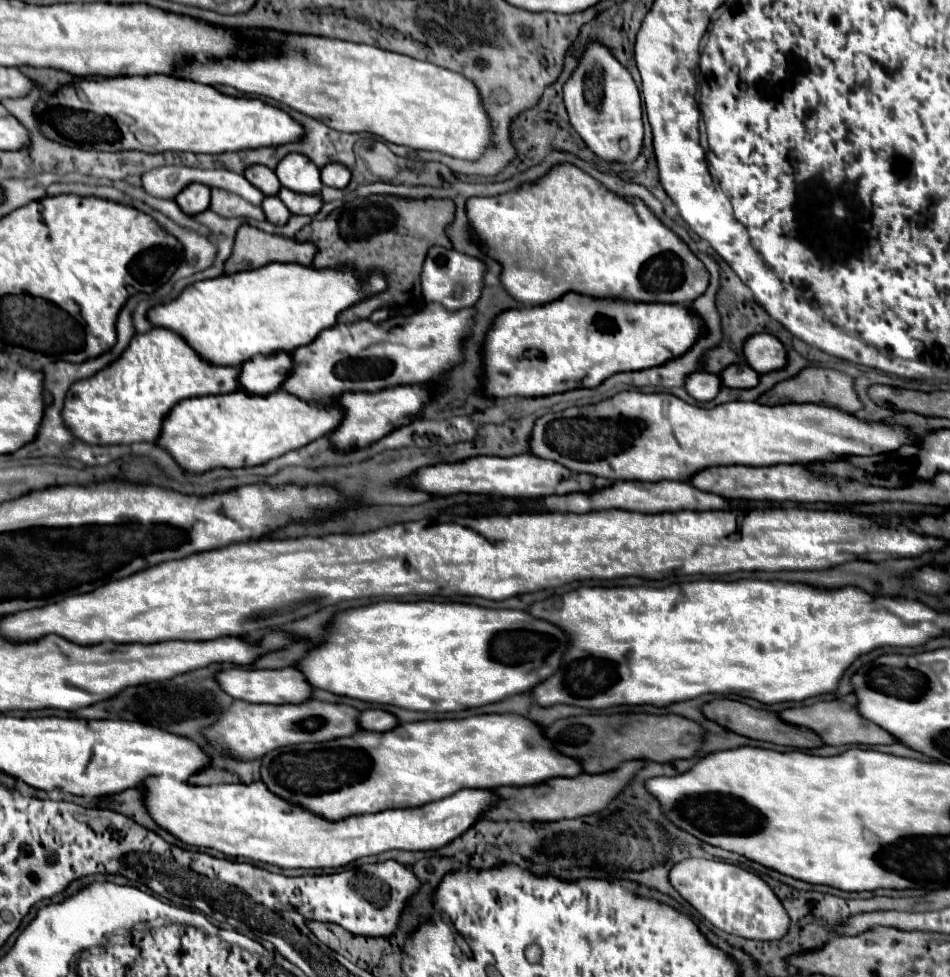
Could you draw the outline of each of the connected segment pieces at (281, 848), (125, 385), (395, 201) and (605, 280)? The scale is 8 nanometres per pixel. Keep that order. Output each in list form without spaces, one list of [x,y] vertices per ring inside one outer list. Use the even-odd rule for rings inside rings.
[[[164,776],[150,778],[144,788],[152,818],[186,844],[214,848],[226,856],[258,860],[280,868],[308,870],[346,866],[358,858],[388,850],[426,852],[444,848],[500,804],[500,796],[494,790],[464,788],[420,808],[358,814],[330,822],[304,806],[296,806],[272,794],[262,780],[252,784],[190,786]]]
[[[152,328],[136,334],[118,360],[70,386],[62,420],[66,430],[86,444],[156,442],[162,420],[174,404],[184,398],[234,392],[238,388],[236,372],[238,368],[212,366],[200,360],[176,332]]]
[[[368,196],[356,198],[342,208],[328,214],[324,220],[314,220],[306,224],[296,236],[296,240],[312,242],[318,246],[312,266],[316,268],[340,268],[350,264],[364,276],[364,272],[380,270],[388,282],[388,288],[380,294],[368,296],[358,304],[340,312],[338,322],[358,322],[370,318],[374,310],[382,306],[410,306],[418,304],[420,294],[420,270],[424,258],[432,246],[450,248],[450,240],[444,236],[444,200],[406,200],[392,196]]]
[[[572,164],[552,168],[540,184],[492,198],[470,198],[466,214],[480,252],[500,262],[502,288],[522,306],[548,304],[566,292],[686,306],[708,288],[704,264],[640,200],[616,196]]]

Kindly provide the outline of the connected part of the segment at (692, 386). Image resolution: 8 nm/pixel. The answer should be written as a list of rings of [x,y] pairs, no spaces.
[[[692,372],[692,374],[686,376],[684,388],[686,388],[686,392],[694,400],[708,402],[708,400],[712,400],[718,394],[720,384],[722,384],[720,376],[716,376],[716,374],[710,374],[710,372]]]

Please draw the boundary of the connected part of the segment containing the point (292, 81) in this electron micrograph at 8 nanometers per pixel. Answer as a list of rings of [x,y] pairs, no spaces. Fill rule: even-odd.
[[[244,30],[246,34],[268,36],[270,42],[276,42],[284,54],[254,58],[248,62],[242,60],[212,60],[212,62],[190,62],[186,66],[186,78],[200,84],[228,84],[242,92],[268,96],[278,100],[298,112],[304,112],[316,120],[322,120],[326,126],[332,126],[338,132],[372,132],[386,142],[402,144],[412,150],[432,150],[442,152],[452,158],[476,162],[494,142],[494,126],[482,104],[478,86],[464,74],[440,68],[430,62],[422,62],[404,54],[388,52],[368,44],[354,44],[324,36],[304,36],[304,34],[284,34],[276,30],[256,32]],[[296,46],[308,50],[308,54],[296,54]]]

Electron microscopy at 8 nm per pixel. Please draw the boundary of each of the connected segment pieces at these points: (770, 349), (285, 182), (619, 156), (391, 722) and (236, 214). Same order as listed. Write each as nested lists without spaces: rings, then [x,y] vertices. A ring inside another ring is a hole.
[[[752,334],[744,342],[744,358],[758,372],[770,372],[786,366],[786,348],[772,334]]]
[[[288,154],[278,164],[276,176],[284,188],[298,192],[298,194],[318,196],[322,190],[320,170],[302,154]]]
[[[590,44],[572,78],[564,84],[566,110],[572,128],[602,160],[634,162],[640,156],[644,124],[640,92],[630,72],[602,44]]]
[[[364,710],[360,714],[360,728],[364,728],[364,730],[388,732],[388,730],[396,728],[396,724],[400,724],[400,720],[386,710]]]
[[[212,190],[212,202],[210,210],[224,218],[254,218],[264,220],[264,212],[260,206],[252,206],[244,202],[242,198],[236,198],[236,194],[228,194],[224,190]]]

